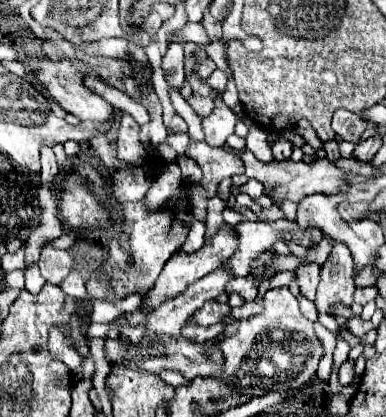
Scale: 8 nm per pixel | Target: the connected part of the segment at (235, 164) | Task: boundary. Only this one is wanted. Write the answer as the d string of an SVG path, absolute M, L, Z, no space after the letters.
M191 141L185 155L195 159L203 167L203 179L199 185L207 191L207 197L215 195L217 185L223 179L227 179L235 173L245 173L243 161L237 155L227 153L225 149L213 149L205 141L201 141L201 143Z

